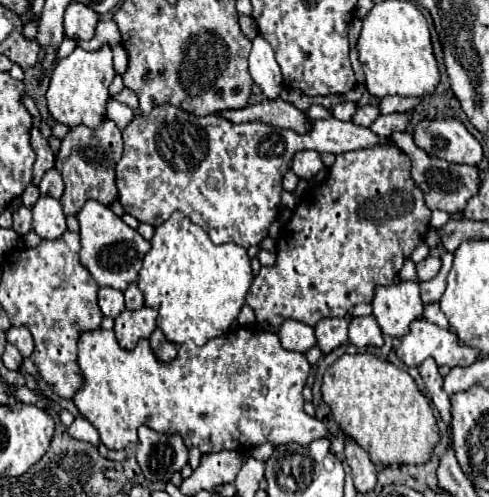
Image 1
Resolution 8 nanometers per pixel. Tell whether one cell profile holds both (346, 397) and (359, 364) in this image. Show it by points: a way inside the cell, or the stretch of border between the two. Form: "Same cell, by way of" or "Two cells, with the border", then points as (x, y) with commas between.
Same cell, by way of (350, 397), (352, 380)

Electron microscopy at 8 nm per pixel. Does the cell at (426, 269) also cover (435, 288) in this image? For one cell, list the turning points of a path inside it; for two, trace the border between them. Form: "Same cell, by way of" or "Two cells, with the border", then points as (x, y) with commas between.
Two cells, with the border (419, 282), (431, 281), (432, 279), (434, 279), (434, 277), (436, 277), (436, 275), (438, 275), (441, 269), (441, 258)

